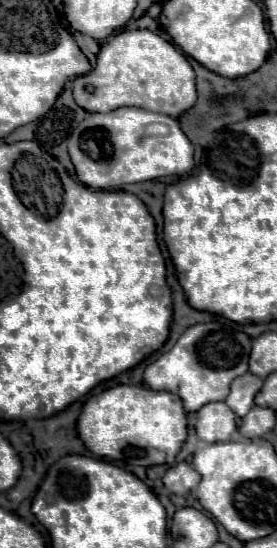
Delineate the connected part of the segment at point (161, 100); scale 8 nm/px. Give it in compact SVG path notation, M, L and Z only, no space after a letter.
M146 29L112 35L98 53L96 69L76 77L72 85L76 103L86 111L98 113L118 107L140 107L176 119L196 103L196 75L192 65L172 43Z

